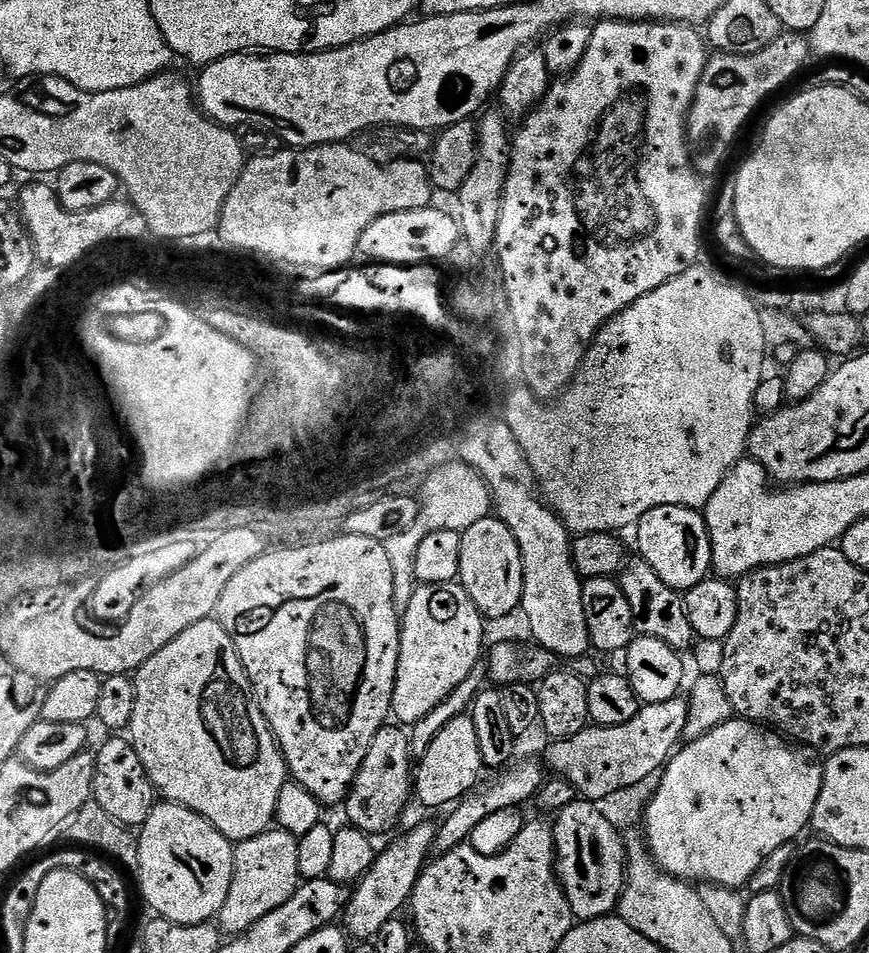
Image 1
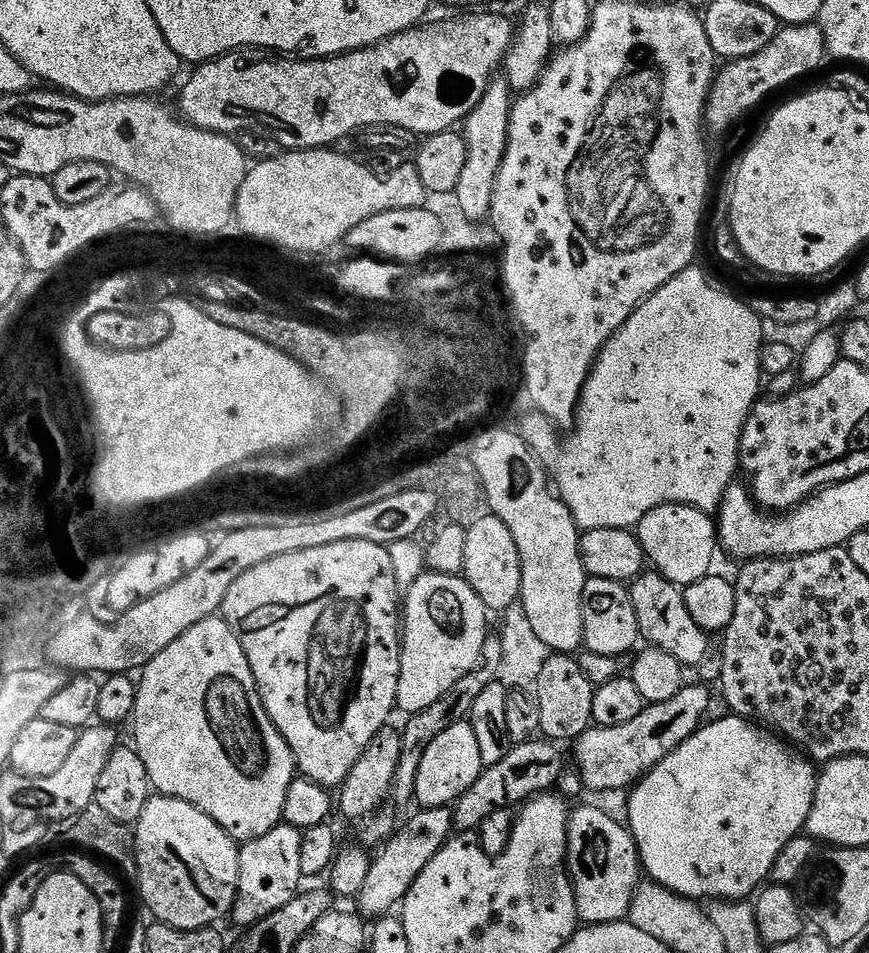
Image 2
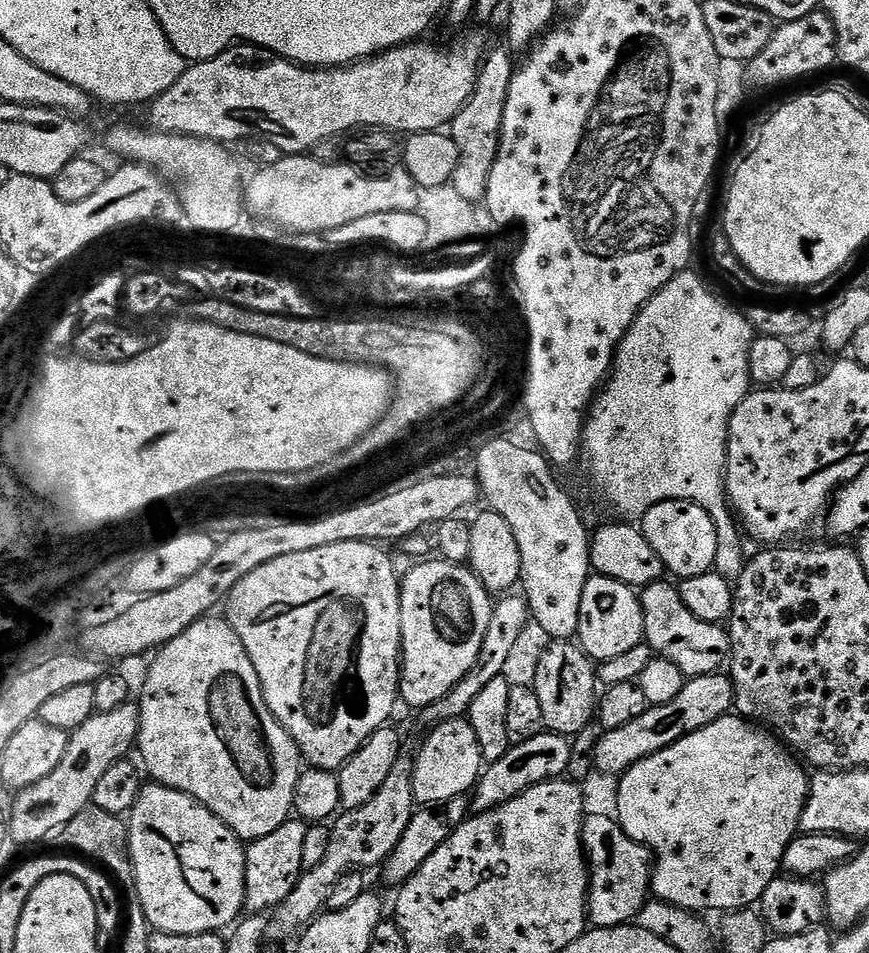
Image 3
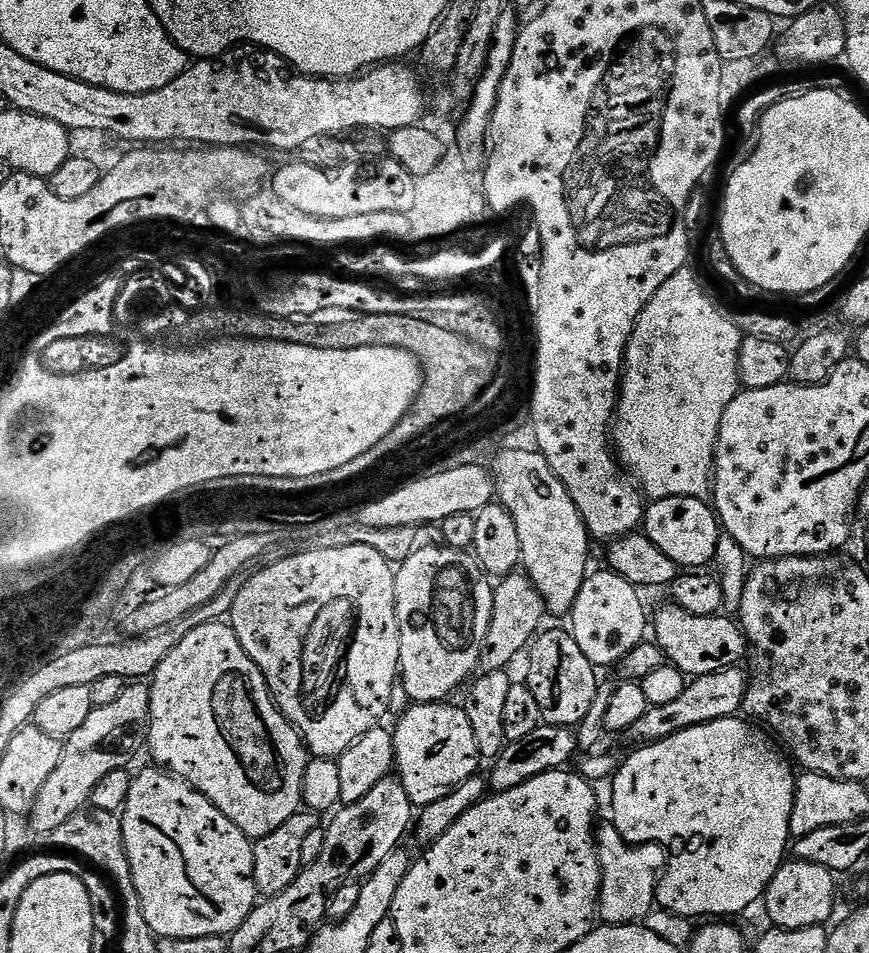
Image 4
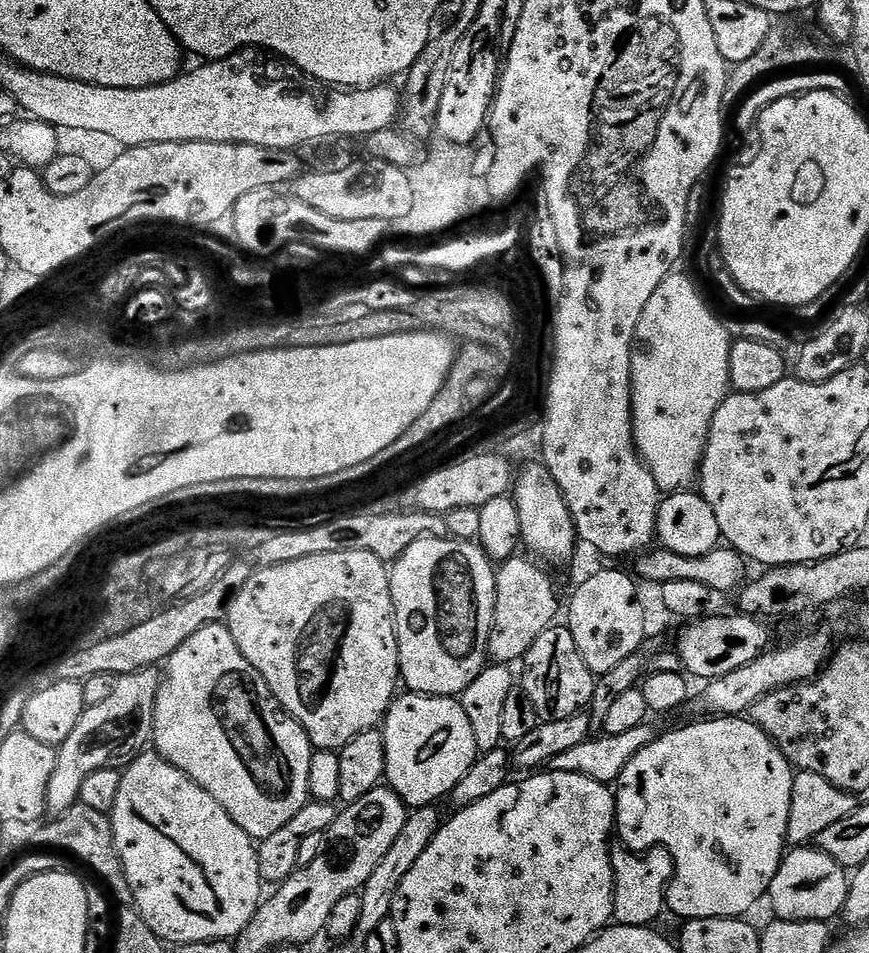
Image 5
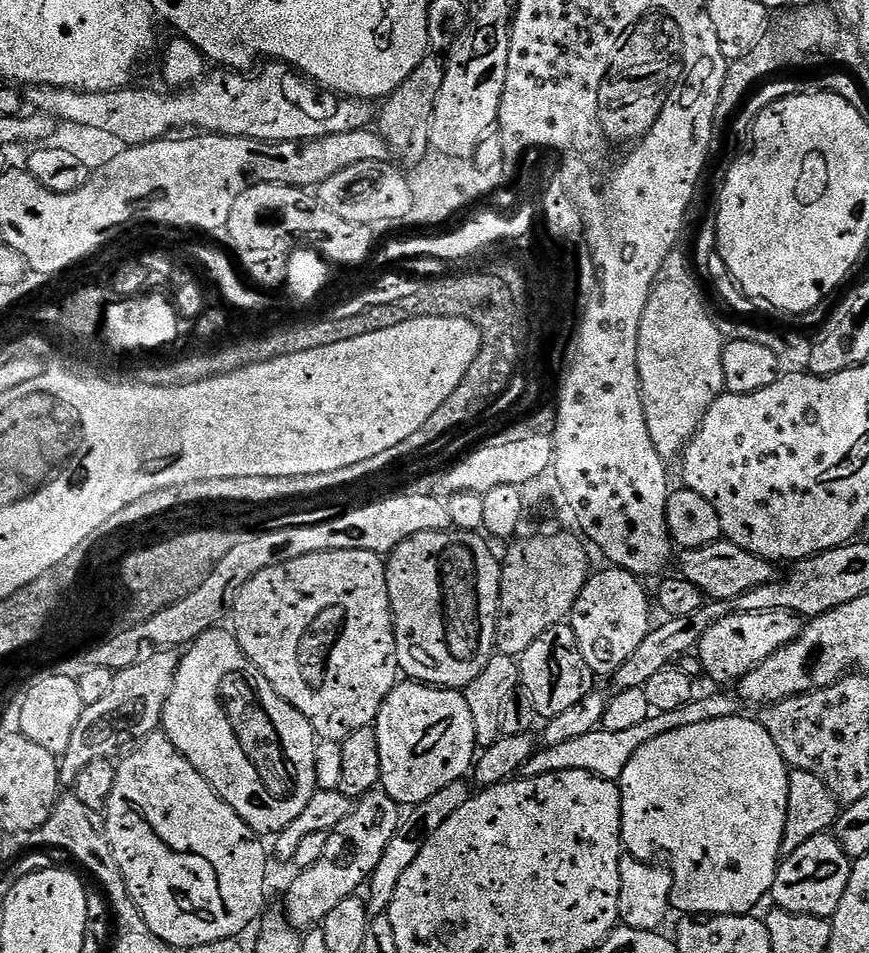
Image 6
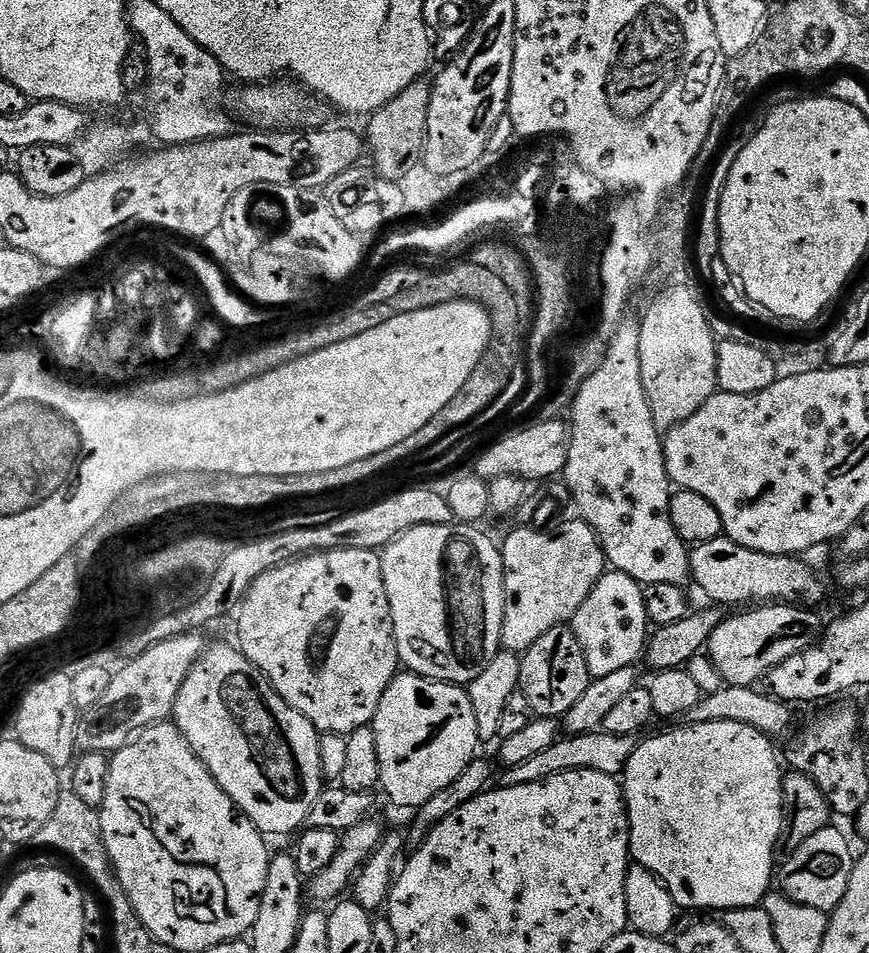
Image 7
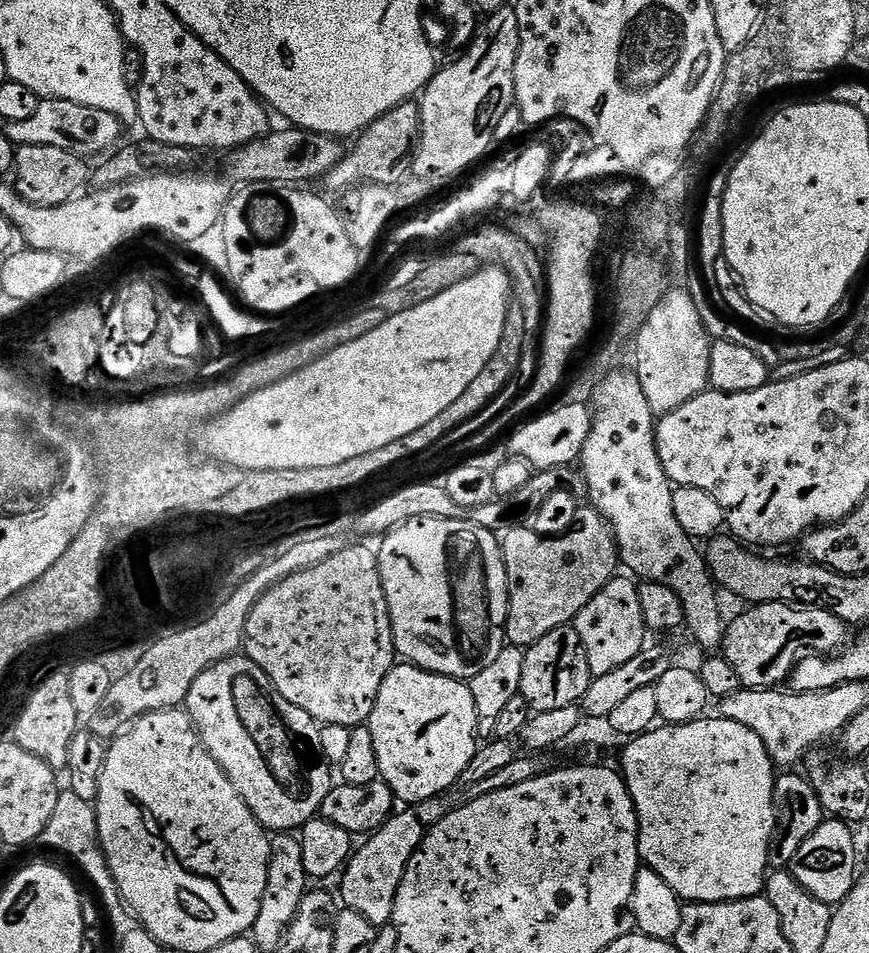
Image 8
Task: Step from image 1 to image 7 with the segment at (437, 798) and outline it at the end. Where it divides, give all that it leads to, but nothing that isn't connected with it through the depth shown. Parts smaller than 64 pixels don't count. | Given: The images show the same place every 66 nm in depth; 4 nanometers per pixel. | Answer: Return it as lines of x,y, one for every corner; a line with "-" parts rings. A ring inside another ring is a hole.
405,671
388,684
382,702
378,702
376,717
371,725
374,738
378,738
379,787
400,808
415,810
422,807
438,790
446,790
470,762
477,759
476,744
481,743
478,726
474,722
474,706
470,706
467,691
459,684
447,684
445,680
431,680

